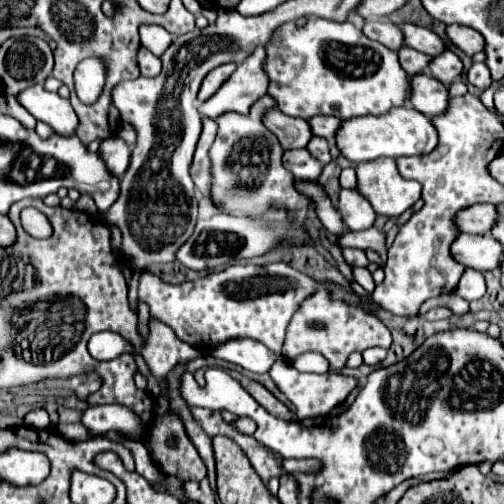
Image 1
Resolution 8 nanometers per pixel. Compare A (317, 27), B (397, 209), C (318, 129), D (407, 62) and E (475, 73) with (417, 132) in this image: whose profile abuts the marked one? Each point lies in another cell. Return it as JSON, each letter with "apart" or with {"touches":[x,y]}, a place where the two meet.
{"A":{"touches":[375,115]},"B":{"touches":[376,159]},"C":{"touches":[337,130]},"D":"apart","E":"apart"}

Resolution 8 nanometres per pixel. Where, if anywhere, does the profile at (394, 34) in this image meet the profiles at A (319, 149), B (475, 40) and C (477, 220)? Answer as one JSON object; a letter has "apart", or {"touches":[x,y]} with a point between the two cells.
{"A":"apart","B":"apart","C":"apart"}

